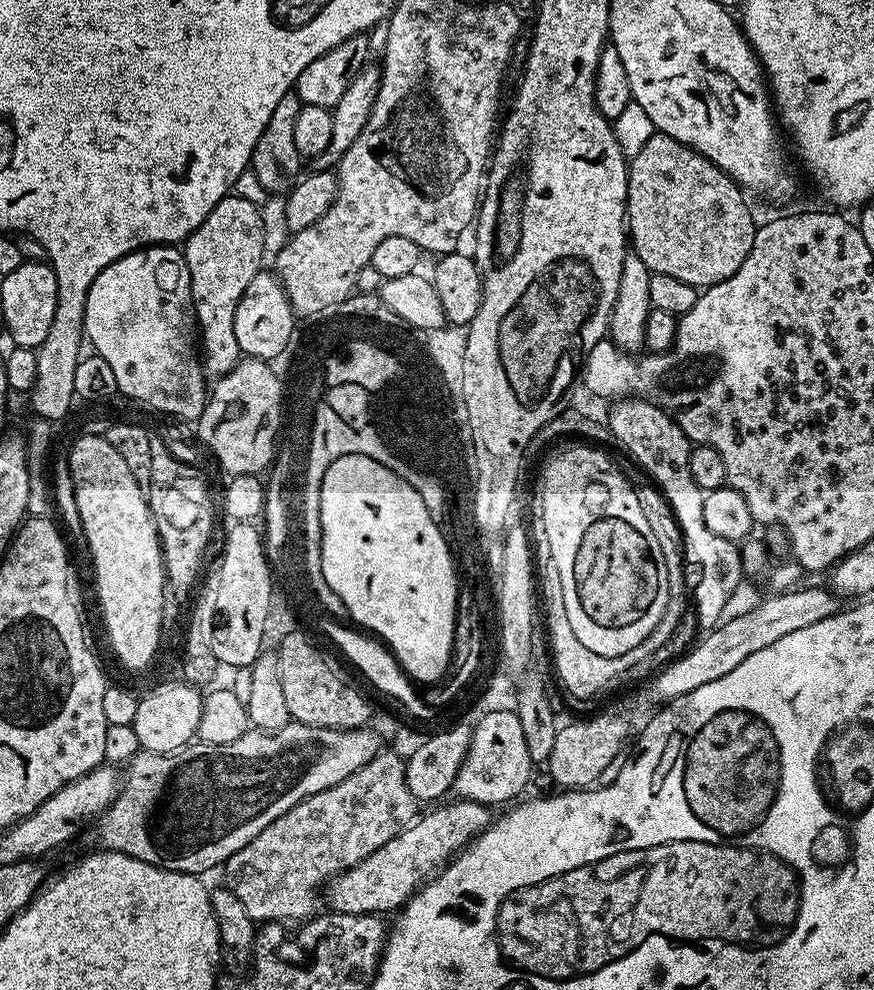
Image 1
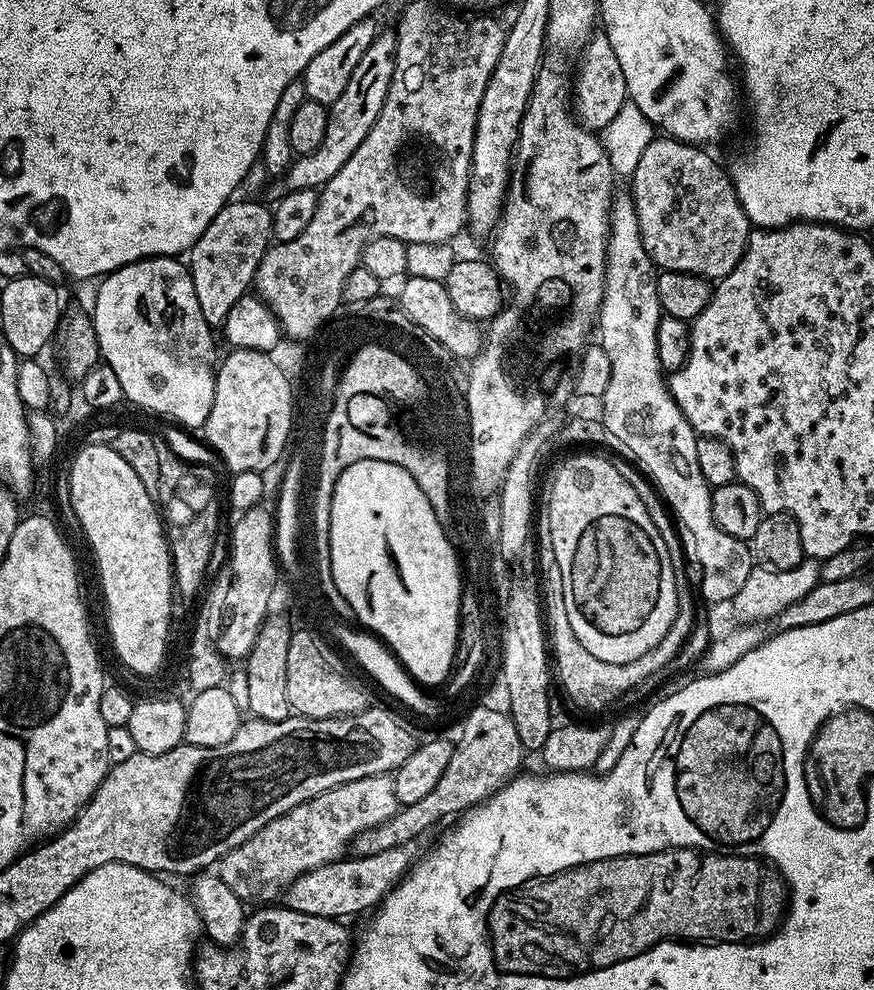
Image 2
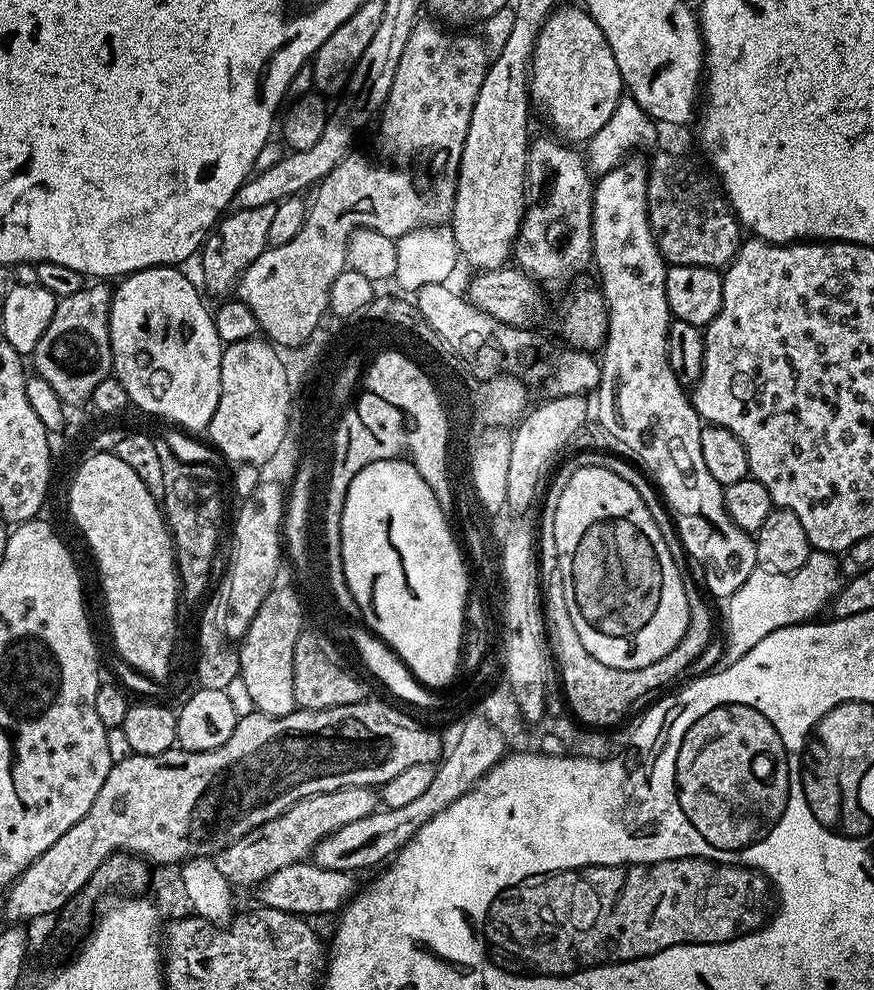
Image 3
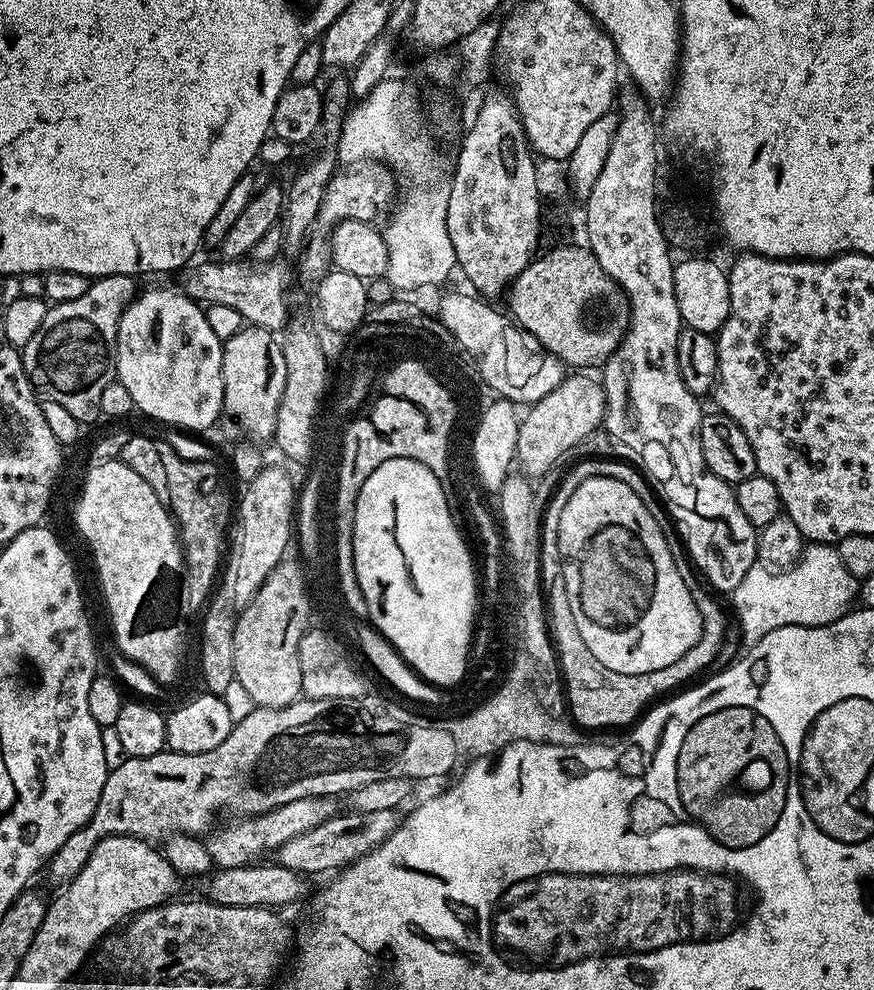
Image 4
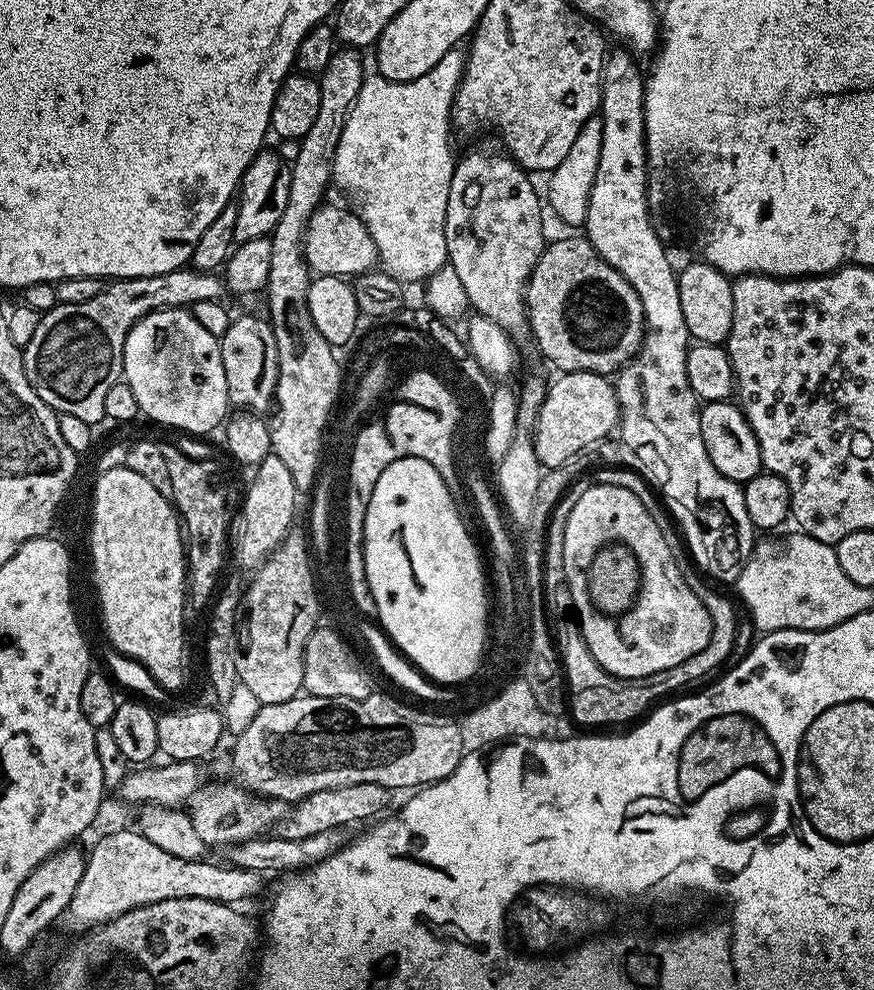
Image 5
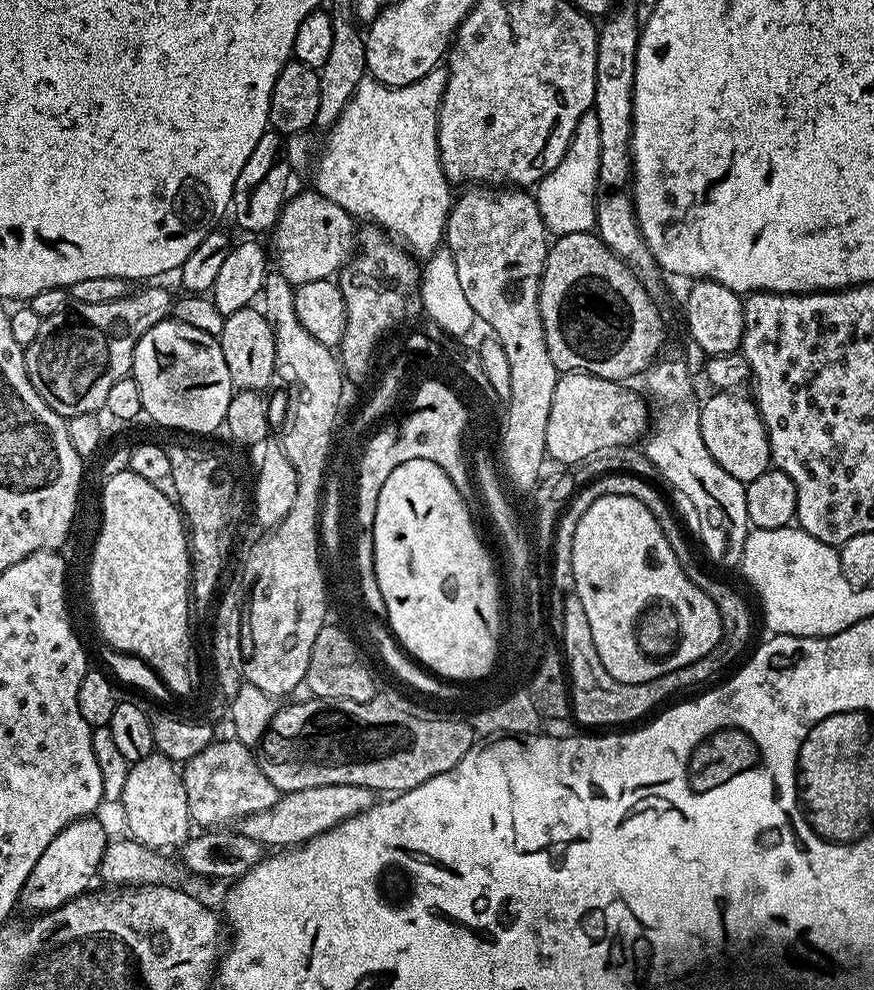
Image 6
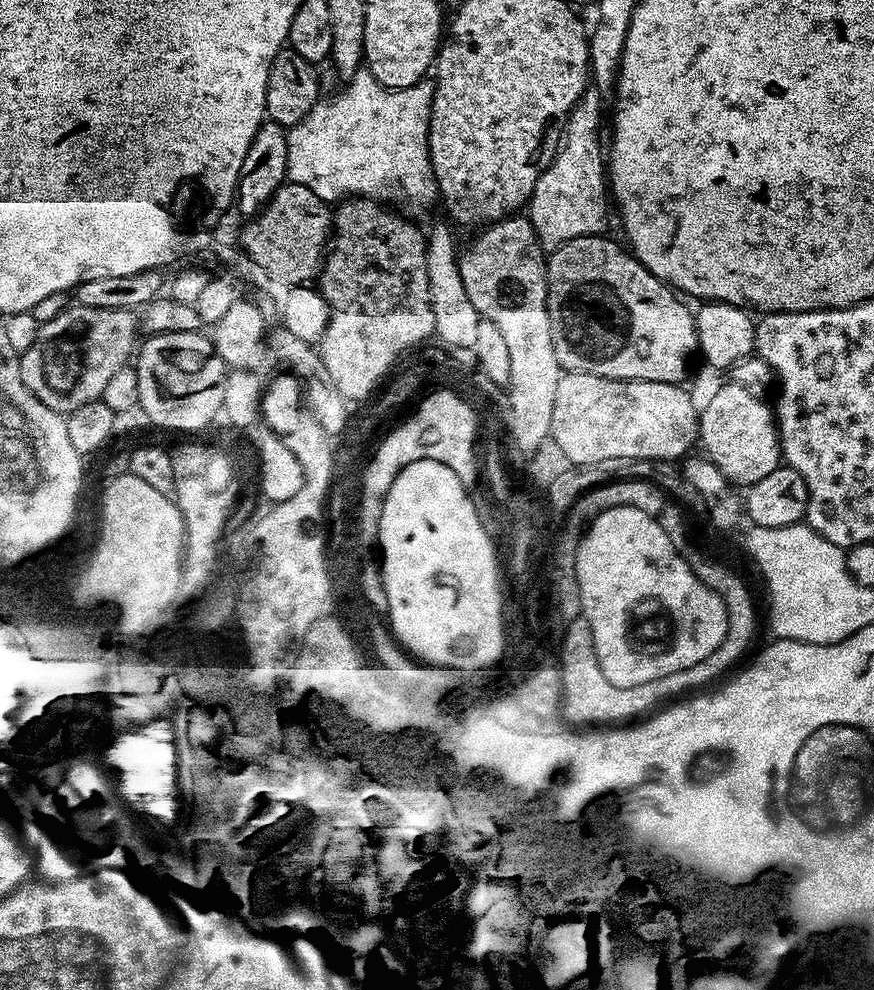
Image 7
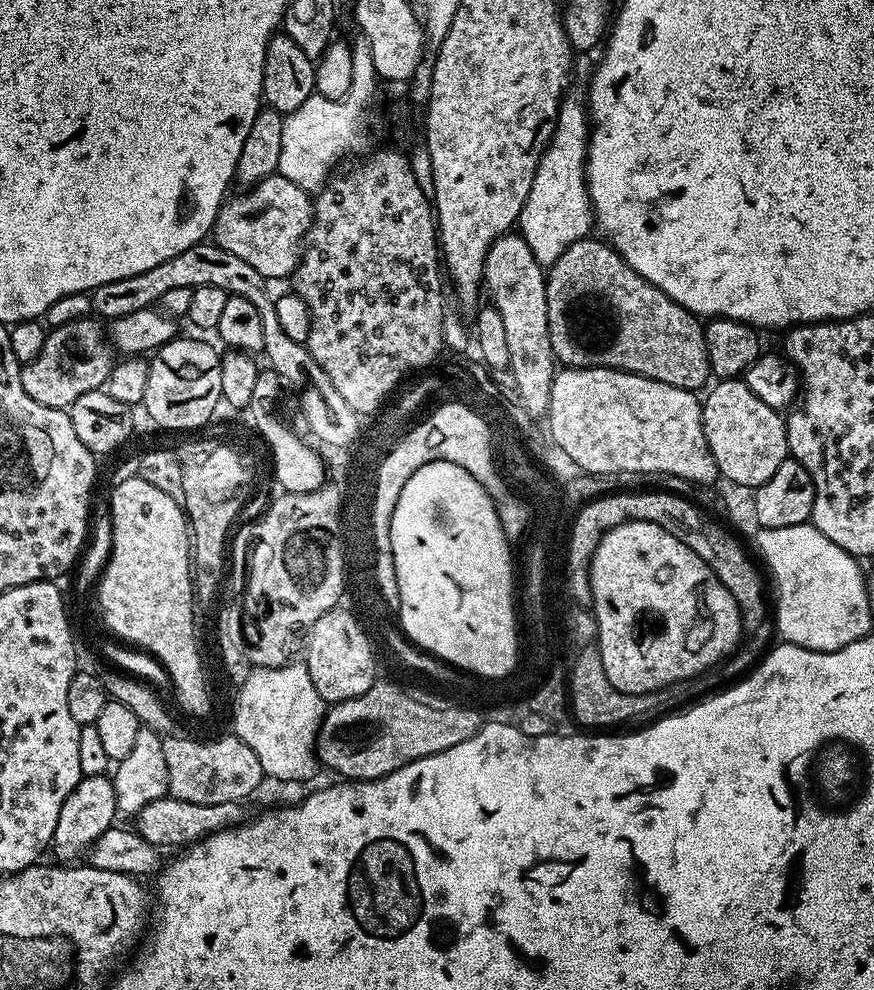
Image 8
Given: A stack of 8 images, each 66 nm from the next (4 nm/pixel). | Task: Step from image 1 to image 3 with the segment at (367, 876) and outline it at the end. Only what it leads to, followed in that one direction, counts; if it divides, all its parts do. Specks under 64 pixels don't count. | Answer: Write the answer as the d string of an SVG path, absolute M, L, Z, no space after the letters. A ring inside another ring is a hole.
M311 862L282 866L282 870L274 870L270 878L266 878L258 885L259 903L266 908L282 910L305 918L320 916L323 912L336 914L356 895L358 891L356 879L353 873L342 870L322 870Z

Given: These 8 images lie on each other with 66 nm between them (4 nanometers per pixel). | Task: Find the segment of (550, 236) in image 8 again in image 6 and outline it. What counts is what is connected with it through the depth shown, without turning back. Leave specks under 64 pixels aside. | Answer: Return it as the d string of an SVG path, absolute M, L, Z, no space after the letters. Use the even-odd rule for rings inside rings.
M589 110L578 122L568 143L566 154L552 172L547 173L539 184L535 185L536 205L544 226L556 236L590 232L596 226L596 193L598 191L598 166L602 150L602 134L598 126L595 111Z

